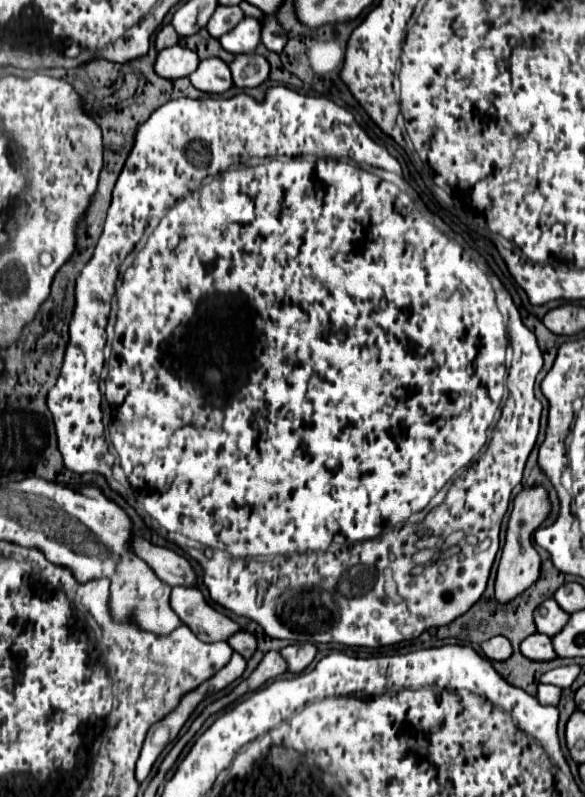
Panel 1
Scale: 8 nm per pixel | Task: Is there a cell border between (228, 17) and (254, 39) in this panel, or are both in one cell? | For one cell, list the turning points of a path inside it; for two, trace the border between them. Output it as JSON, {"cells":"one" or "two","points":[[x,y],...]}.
{"cells":"two","points":[[219,40],[222,35],[235,29],[236,25],[246,15]]}

